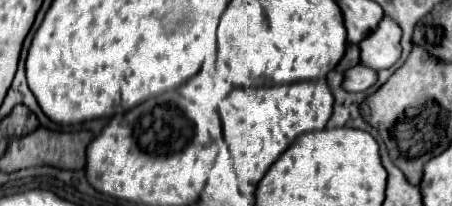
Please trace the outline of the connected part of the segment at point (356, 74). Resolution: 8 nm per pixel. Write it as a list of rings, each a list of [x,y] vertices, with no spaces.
[[[359,64],[353,66],[345,72],[345,80],[343,80],[343,88],[347,92],[365,92],[369,90],[373,84],[377,82],[377,72]]]

